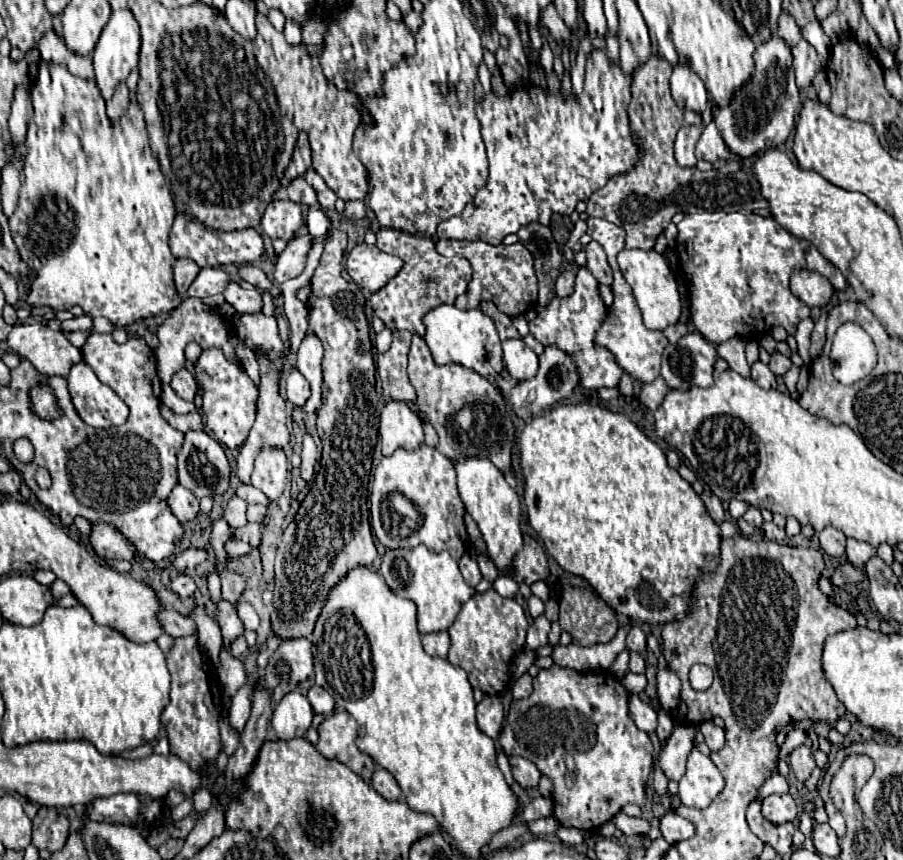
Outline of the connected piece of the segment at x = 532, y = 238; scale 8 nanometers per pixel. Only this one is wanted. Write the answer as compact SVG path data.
M539 222L525 224L519 232L519 242L531 252L535 260L535 274L539 280L539 306L547 306L555 298L555 280L561 274L563 256L551 236L549 226Z

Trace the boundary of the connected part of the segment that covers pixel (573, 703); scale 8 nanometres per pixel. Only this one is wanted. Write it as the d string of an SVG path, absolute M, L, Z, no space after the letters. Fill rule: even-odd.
M553 664L537 674L533 680L533 694L529 698L511 702L499 742L507 756L517 754L531 760L541 774L553 780L553 814L561 826L579 830L599 828L625 804L645 804L645 784L653 768L653 744L631 720L627 694L629 692L611 670L577 672Z

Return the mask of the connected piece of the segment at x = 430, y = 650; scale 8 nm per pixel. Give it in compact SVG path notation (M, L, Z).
M447 632L423 634L421 640L423 640L423 648L425 648L427 654L447 658L447 650L449 650L449 634Z

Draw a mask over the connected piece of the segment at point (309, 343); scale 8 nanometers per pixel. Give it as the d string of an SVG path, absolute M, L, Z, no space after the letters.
M305 334L299 352L297 352L297 364L295 368L311 382L311 398L303 404L303 412L315 412L321 404L321 358L323 358L323 346L321 340L315 334Z

